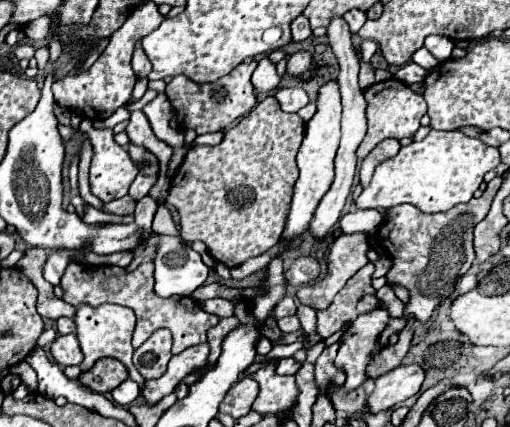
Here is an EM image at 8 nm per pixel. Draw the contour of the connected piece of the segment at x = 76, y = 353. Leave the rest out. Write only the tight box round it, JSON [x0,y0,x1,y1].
[51,334,83,368]

